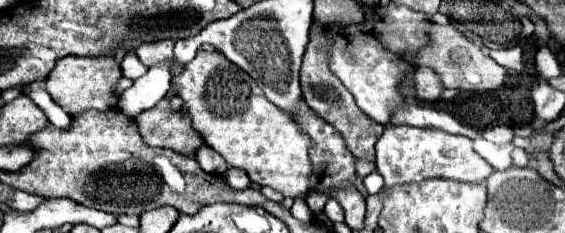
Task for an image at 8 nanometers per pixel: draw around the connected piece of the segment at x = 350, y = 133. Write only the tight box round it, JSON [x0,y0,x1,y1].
[300,23,384,161]

